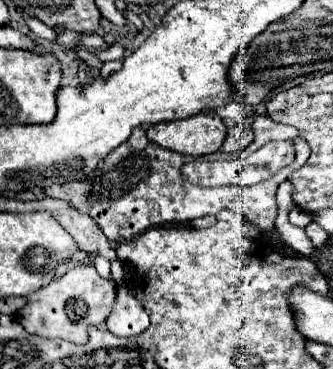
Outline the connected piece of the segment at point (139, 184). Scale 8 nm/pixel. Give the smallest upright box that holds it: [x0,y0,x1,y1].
[16,115,310,241]

